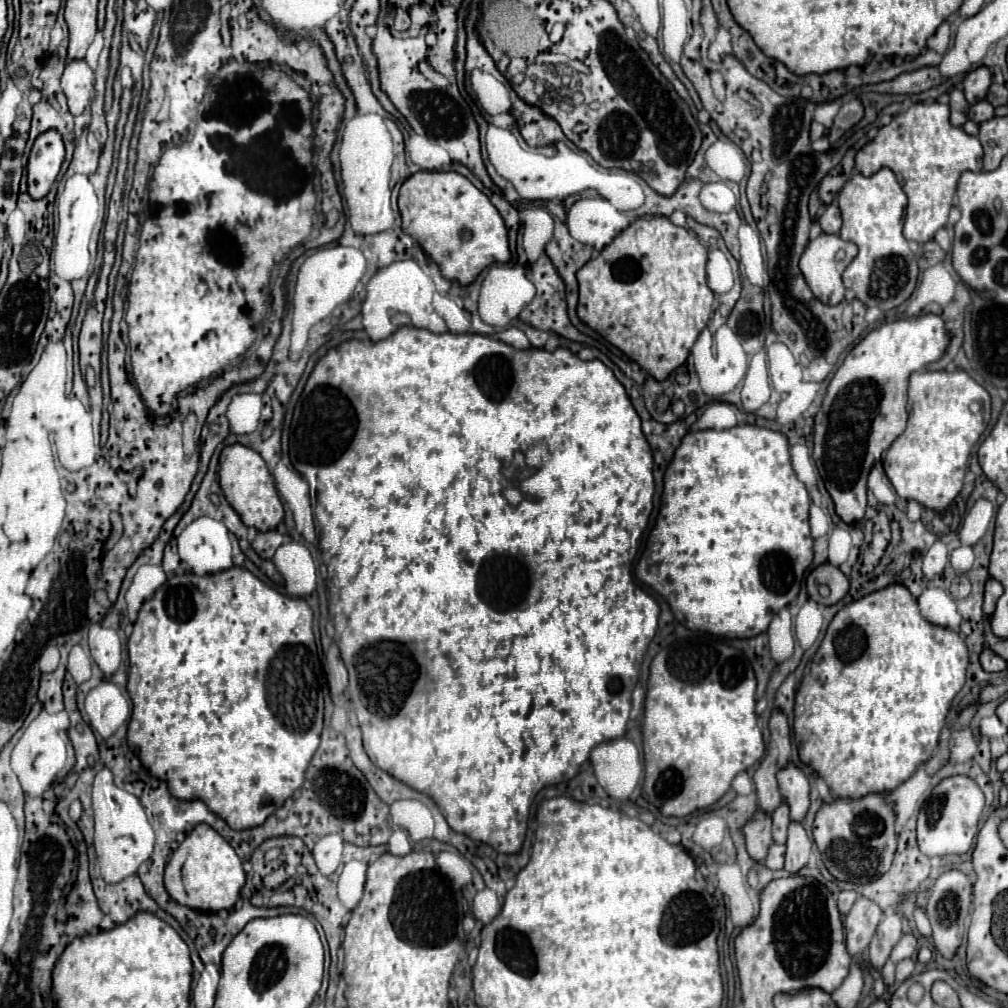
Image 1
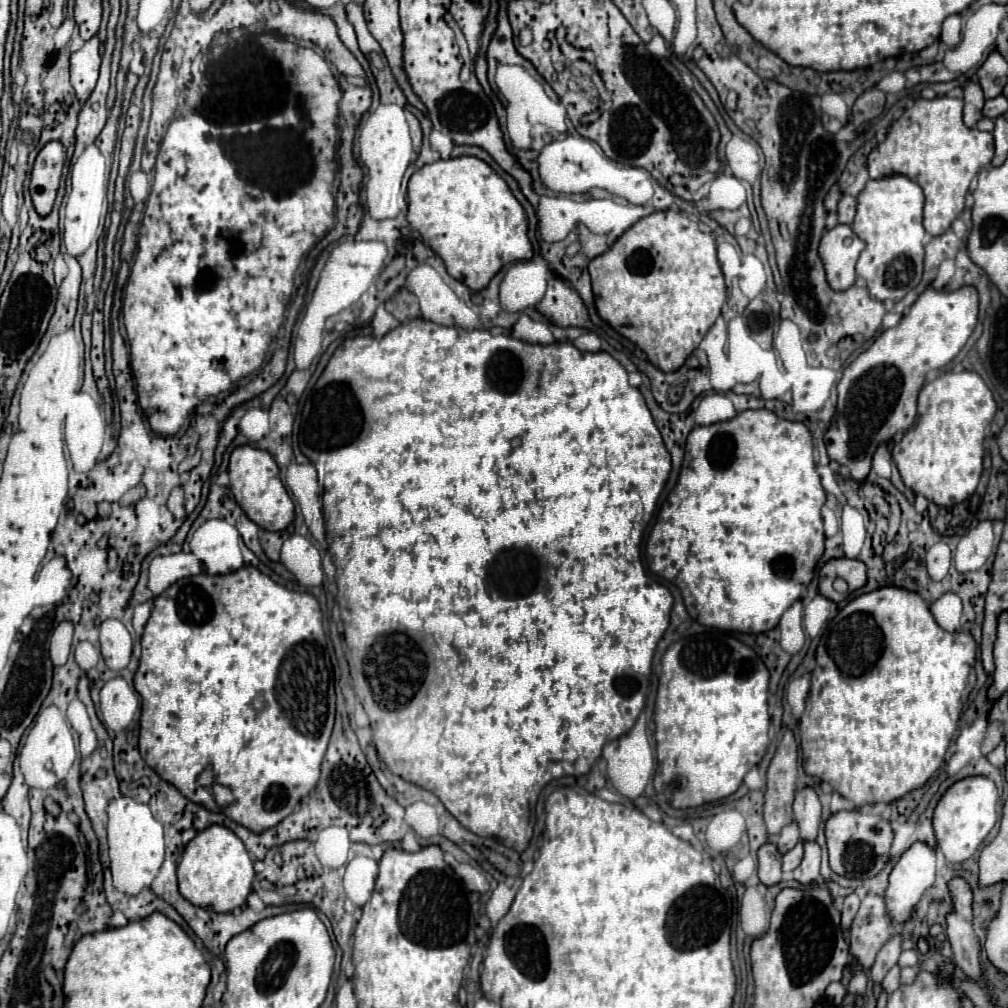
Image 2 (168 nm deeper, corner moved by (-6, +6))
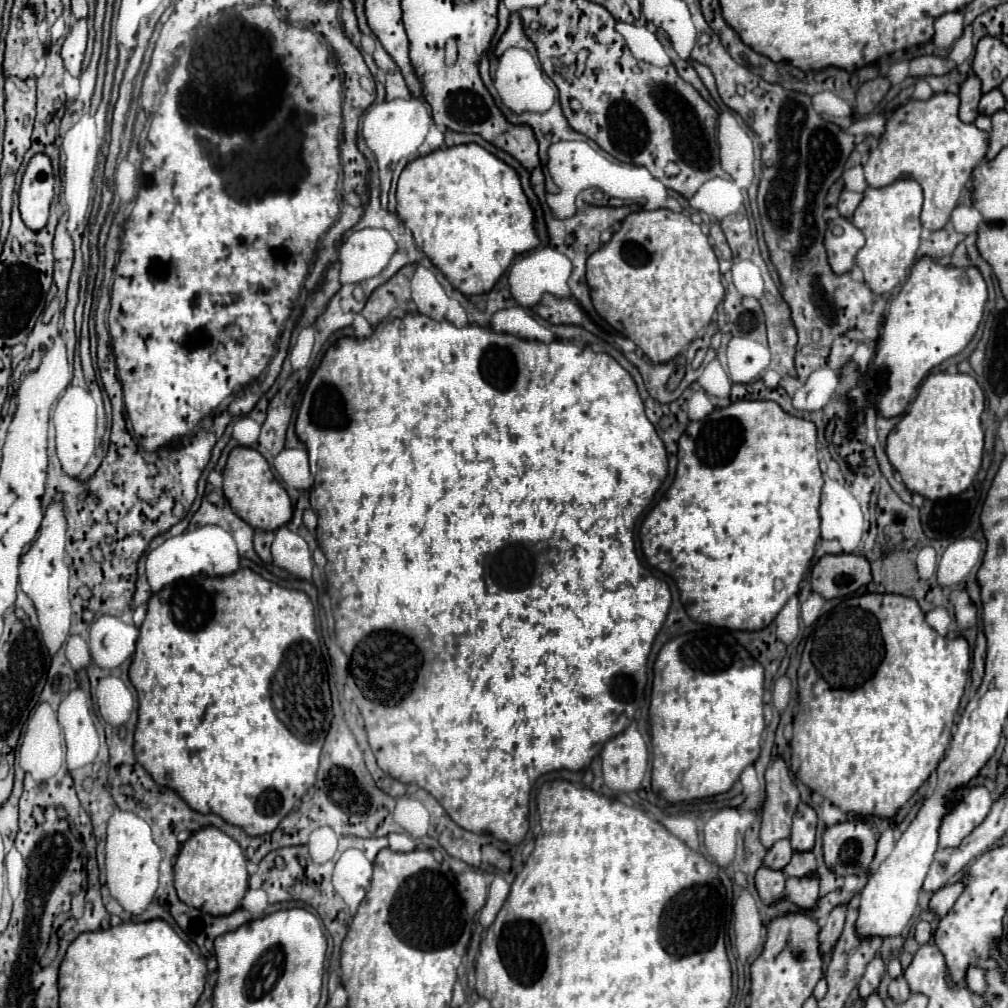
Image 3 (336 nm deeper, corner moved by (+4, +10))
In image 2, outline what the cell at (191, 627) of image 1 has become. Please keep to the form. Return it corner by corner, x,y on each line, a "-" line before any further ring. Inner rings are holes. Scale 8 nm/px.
250,565
228,575
200,573
176,581
154,597
134,688
142,697
142,759
190,801
262,833
290,815
300,797
318,783
336,697
322,613
314,595
290,591

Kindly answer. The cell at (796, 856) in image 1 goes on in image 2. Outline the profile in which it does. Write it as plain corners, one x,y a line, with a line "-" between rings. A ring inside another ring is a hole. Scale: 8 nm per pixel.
802,841
804,857
802,863
794,869
792,877
800,883
812,883
820,879
820,845
816,841

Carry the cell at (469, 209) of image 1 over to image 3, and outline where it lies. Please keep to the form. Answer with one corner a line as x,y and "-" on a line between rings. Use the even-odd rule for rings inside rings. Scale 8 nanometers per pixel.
478,143
436,149
430,155
410,161
398,179
396,200
396,214
410,227
418,247
422,247
432,265
436,265
462,295
488,293
514,257
536,249
540,243
534,229
534,209
522,191
520,175

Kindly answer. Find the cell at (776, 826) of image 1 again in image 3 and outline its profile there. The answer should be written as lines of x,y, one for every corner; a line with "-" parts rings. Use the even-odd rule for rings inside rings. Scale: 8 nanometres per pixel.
782,839
782,841
778,841
778,843
766,853
764,865
770,867
770,869
774,869
774,871
782,871
782,867
786,867
786,863
790,863
790,855
792,855
790,841
788,841
788,839

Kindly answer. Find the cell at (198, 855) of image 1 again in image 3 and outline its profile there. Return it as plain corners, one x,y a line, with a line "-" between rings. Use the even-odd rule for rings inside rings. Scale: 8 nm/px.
216,827
196,831
180,849
174,865
174,885
182,903
200,909
208,915
230,915
240,907
248,889
248,861
240,845

